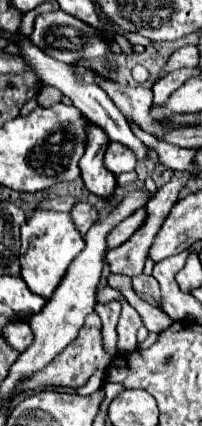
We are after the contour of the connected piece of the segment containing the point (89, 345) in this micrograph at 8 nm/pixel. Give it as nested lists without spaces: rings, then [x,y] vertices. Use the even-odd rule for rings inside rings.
[[[93,311],[85,325],[79,331],[79,337],[59,355],[55,357],[55,361],[51,361],[51,365],[47,365],[47,369],[43,369],[43,373],[39,373],[39,377],[31,377],[31,381],[27,381],[27,389],[35,389],[39,385],[63,385],[63,387],[83,387],[89,377],[95,371],[103,371],[107,373],[111,369],[111,363],[115,359],[115,355],[111,355],[105,345],[103,345],[103,333],[101,333],[101,319],[99,315]]]

